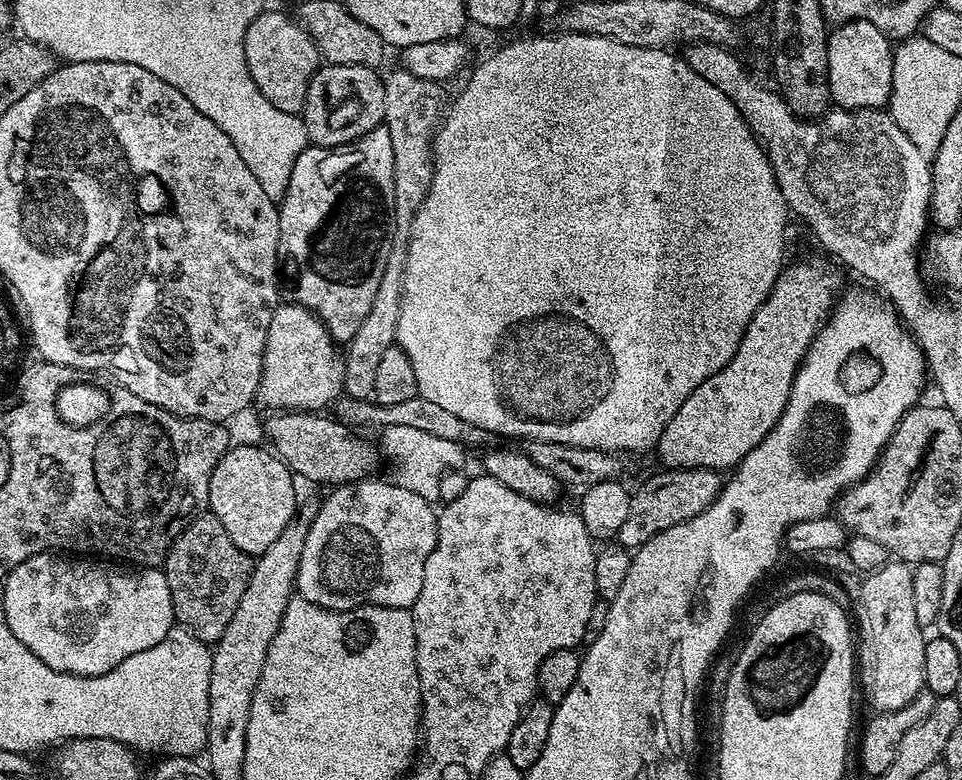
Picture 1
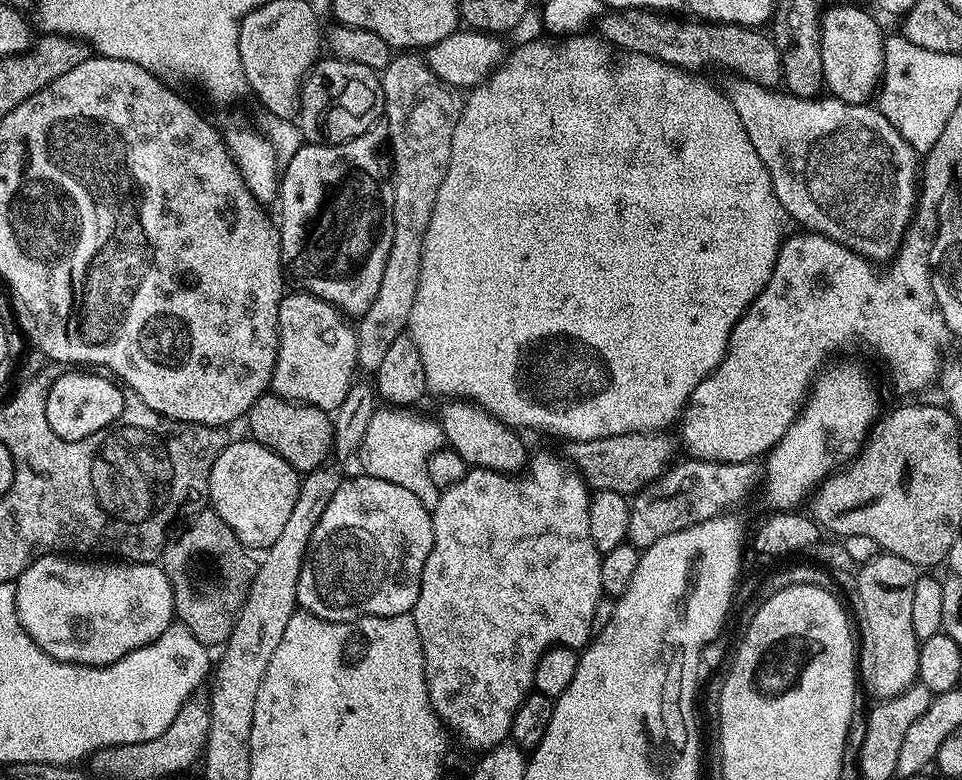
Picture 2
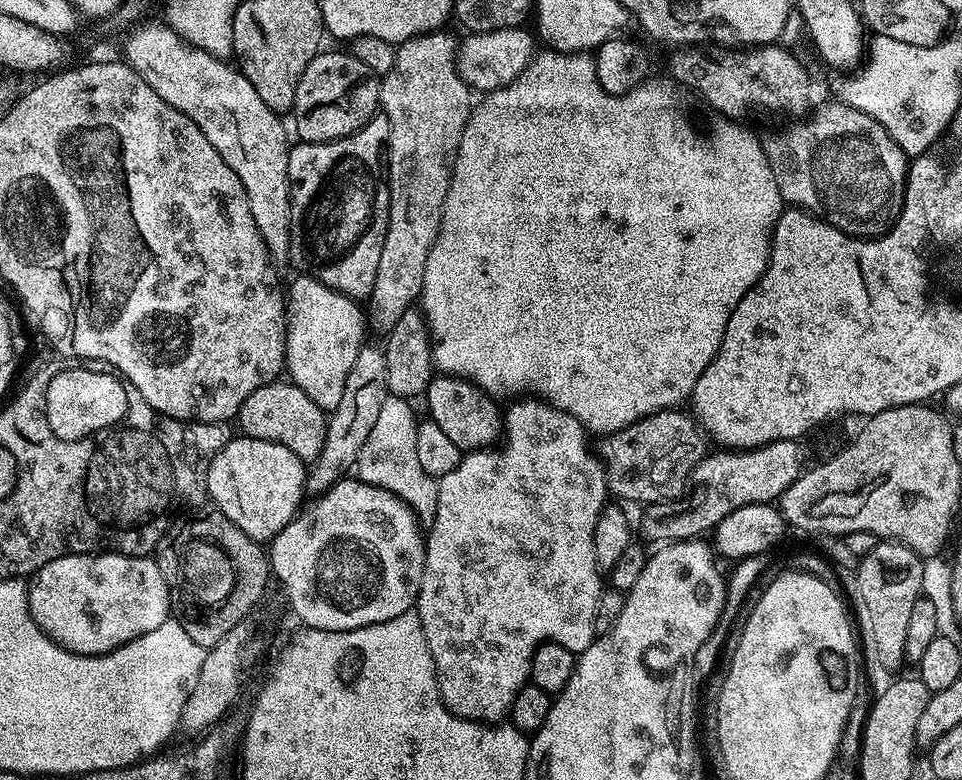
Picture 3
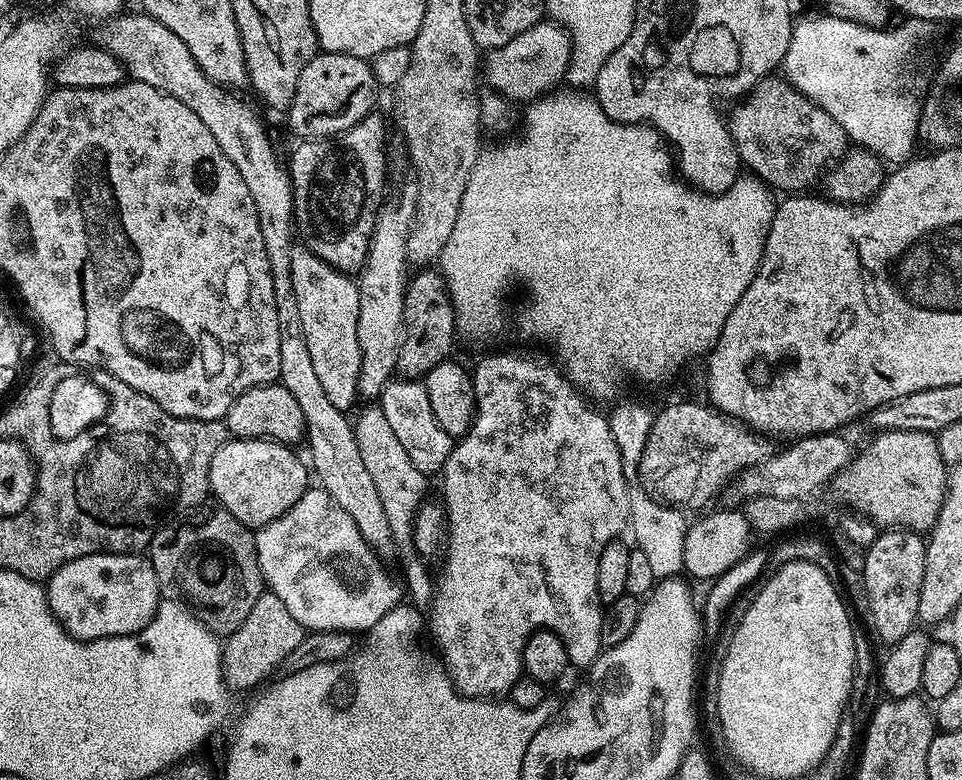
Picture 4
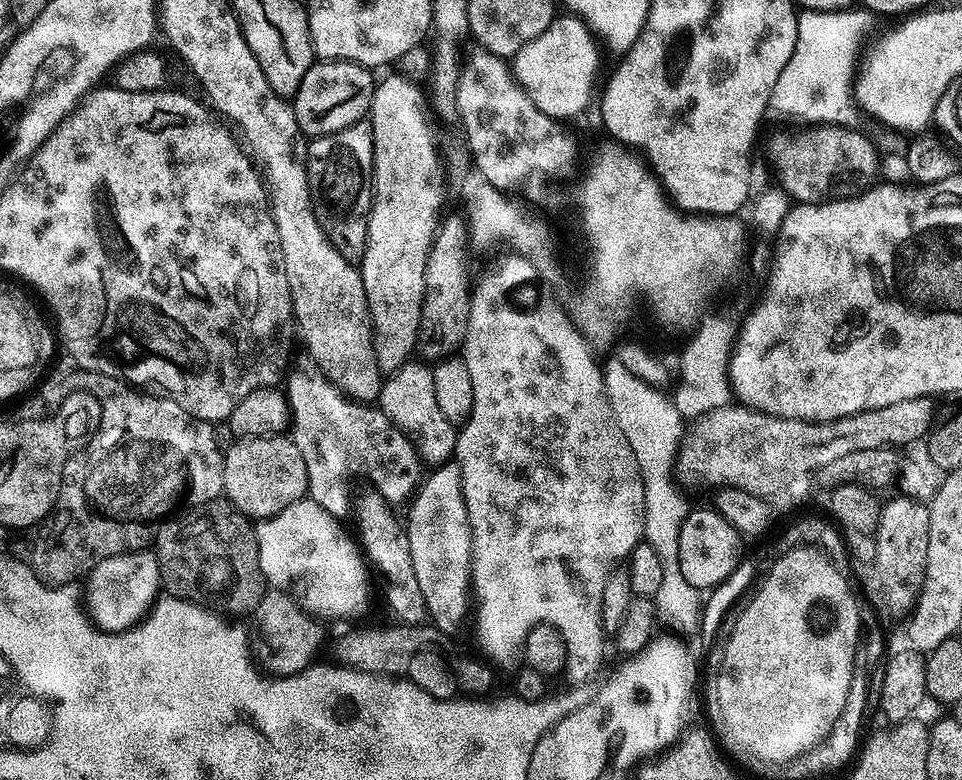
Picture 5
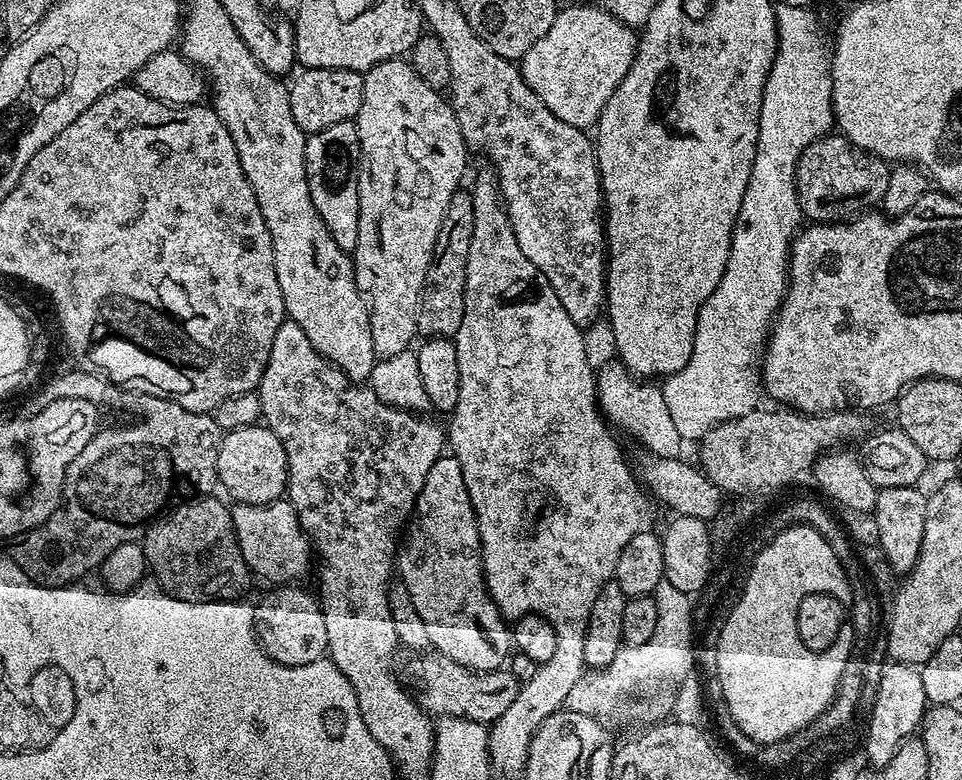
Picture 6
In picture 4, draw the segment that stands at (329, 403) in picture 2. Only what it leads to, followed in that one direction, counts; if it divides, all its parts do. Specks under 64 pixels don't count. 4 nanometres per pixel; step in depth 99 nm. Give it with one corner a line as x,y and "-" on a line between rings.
307,250
293,251
290,262
290,274
294,282
294,298
298,298
298,315
302,318
302,334
306,334
306,346
310,349
310,359
314,361
314,374
326,390
326,398
343,413
349,411
355,400
358,400
356,387
360,373
360,351
358,350
358,306
360,290
357,281
351,275
338,272
322,258

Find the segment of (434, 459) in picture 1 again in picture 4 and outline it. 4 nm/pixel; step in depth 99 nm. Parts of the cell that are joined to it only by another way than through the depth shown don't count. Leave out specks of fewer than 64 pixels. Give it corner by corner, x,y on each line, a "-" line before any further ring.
378,406
366,409
355,421
354,431
358,442
359,454
362,462
365,463
366,470
369,471
370,478
374,481
374,486
378,491
378,496
382,501
382,508
385,511
389,539
394,542
402,560
405,576
402,576
404,586
412,606
425,611
432,600
434,591
434,580
430,578
428,570
424,564
425,557
421,554
415,535
415,514
419,512
422,504
425,503
426,490
429,480
427,475
420,470
407,457
406,450
402,447
402,442
394,435
394,430
390,427
390,422
386,418
384,411

